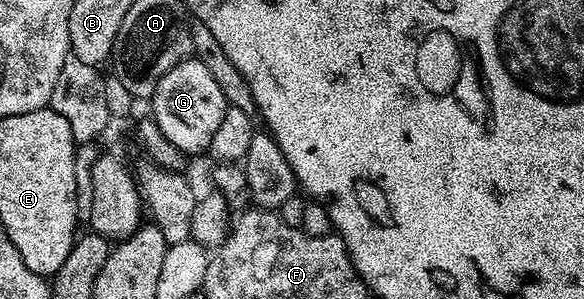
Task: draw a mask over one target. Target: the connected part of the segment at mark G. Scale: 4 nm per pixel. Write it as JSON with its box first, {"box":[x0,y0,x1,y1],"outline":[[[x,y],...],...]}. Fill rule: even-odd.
{"box":[151,56,229,156],"outline":[[[189,56],[184,61],[174,64],[166,76],[162,76],[151,96],[151,117],[162,128],[162,136],[174,144],[185,156],[204,154],[210,140],[214,140],[214,132],[218,128],[222,116],[229,106],[226,96],[222,96],[222,88],[210,76],[210,68],[199,62],[196,57]]]}

